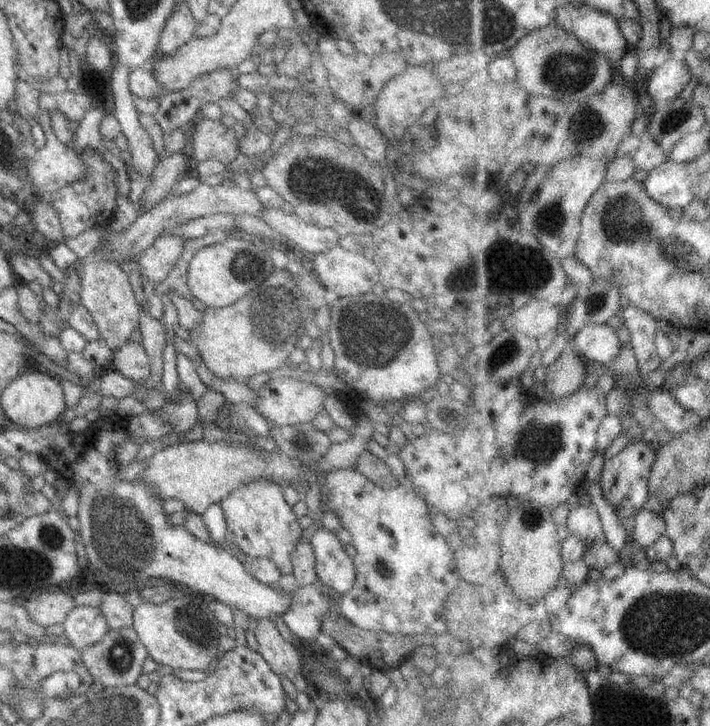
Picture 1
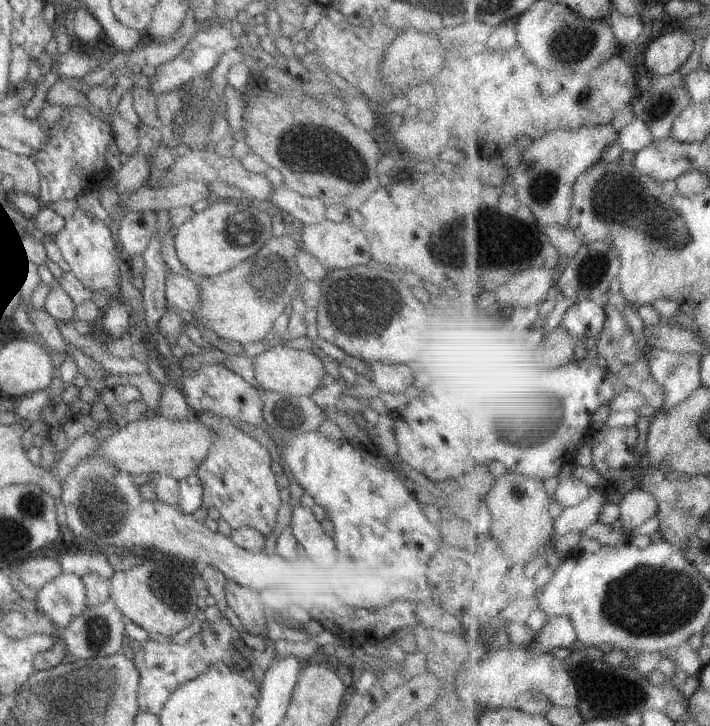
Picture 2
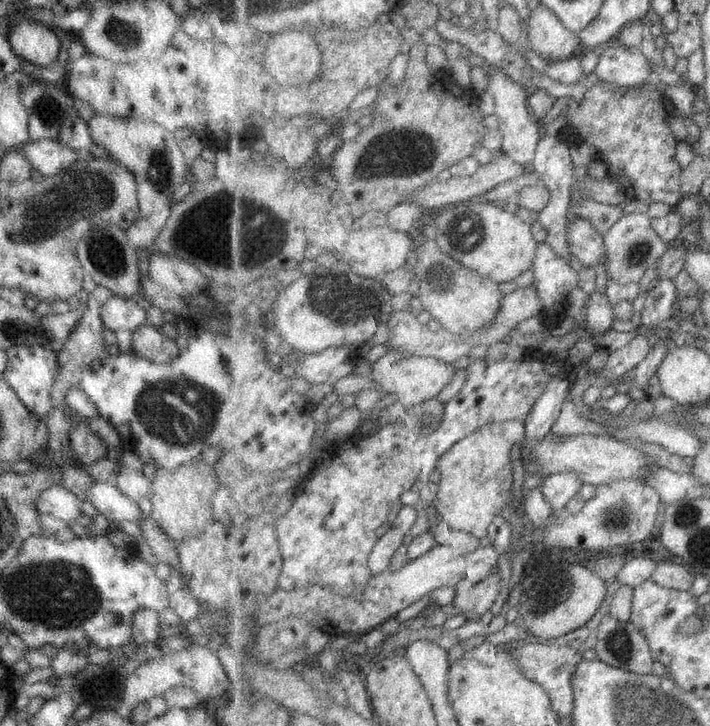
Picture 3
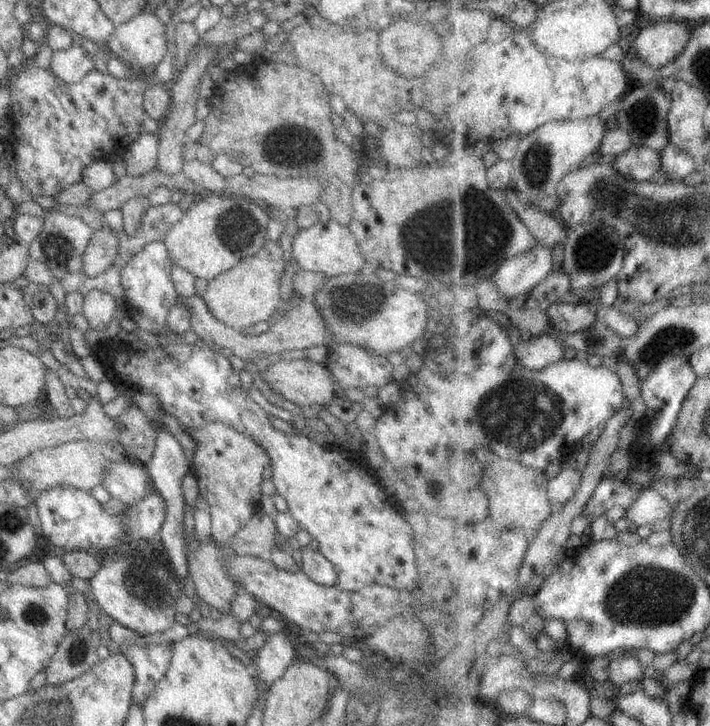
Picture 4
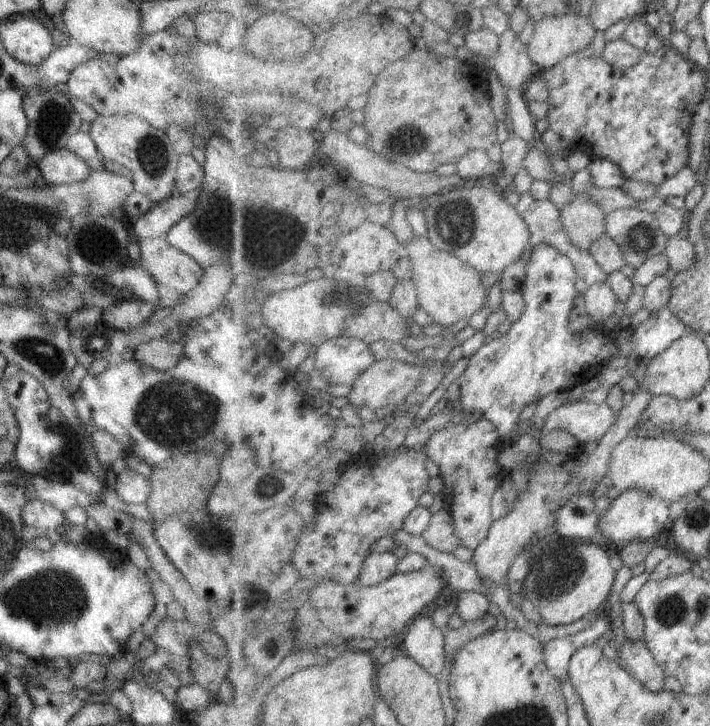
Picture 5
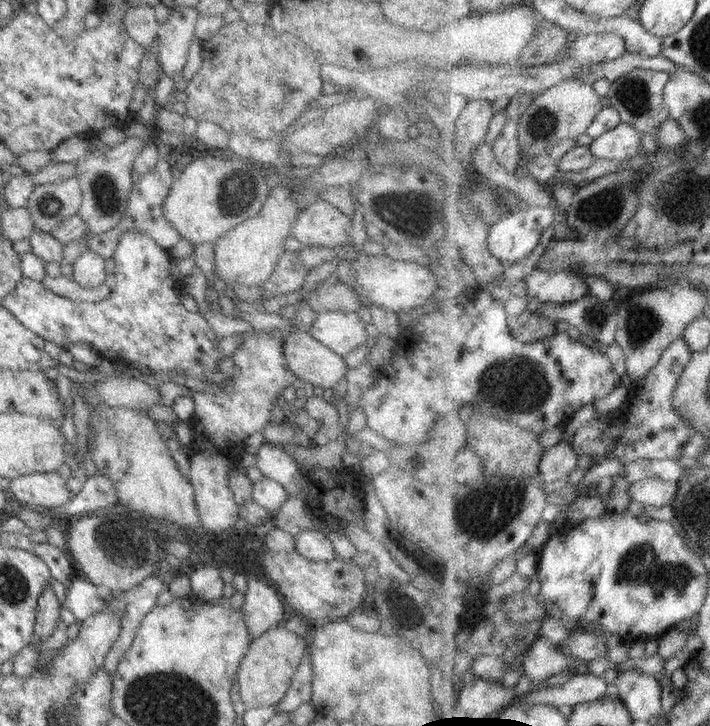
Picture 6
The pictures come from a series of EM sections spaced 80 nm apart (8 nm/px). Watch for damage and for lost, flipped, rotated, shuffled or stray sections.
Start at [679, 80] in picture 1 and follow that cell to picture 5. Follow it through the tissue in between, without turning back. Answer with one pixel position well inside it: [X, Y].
[24, 40]

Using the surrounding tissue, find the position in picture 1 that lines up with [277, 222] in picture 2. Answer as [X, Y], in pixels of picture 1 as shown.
[287, 252]

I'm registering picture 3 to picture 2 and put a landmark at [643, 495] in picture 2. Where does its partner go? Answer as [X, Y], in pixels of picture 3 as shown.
[63, 489]

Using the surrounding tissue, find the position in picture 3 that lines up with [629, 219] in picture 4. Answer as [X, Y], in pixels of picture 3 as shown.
[64, 215]

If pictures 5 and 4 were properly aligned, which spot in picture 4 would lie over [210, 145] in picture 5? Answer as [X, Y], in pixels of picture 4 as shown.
[484, 145]

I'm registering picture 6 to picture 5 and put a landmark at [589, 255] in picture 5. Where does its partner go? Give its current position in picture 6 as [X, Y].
[99, 228]

